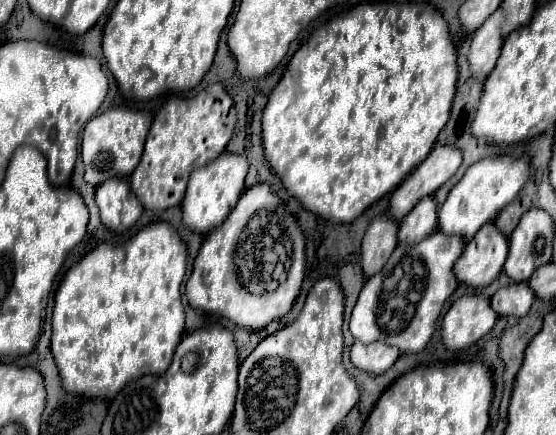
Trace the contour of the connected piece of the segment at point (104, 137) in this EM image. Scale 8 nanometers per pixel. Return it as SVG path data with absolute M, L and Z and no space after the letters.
M121 107L109 109L93 117L83 131L83 143L81 143L85 181L97 187L103 181L113 179L113 177L127 179L141 161L151 121L153 121L153 115L149 111L131 111L131 109L121 109Z

